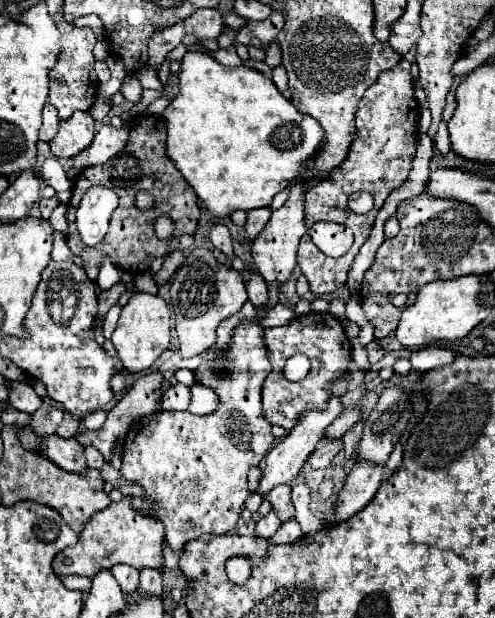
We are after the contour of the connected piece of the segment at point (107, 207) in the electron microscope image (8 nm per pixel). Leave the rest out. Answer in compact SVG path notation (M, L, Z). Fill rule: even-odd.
M91 187L77 209L77 229L87 247L95 247L107 233L107 223L117 207L117 195L107 187Z

